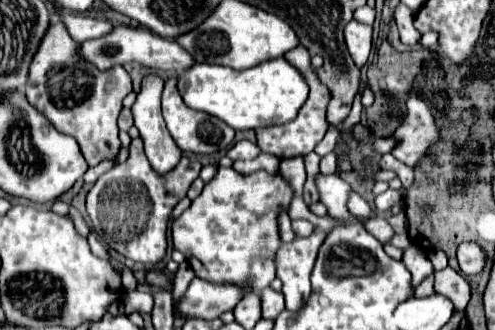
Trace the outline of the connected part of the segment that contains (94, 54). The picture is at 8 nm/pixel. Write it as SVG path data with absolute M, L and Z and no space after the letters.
M114 27L114 31L106 37L84 41L80 47L80 53L84 55L86 61L92 61L102 71L110 69L116 63L124 65L126 61L138 61L144 67L150 67L156 71L182 73L182 71L188 71L196 63L194 57L184 47L180 47L174 39L164 39L148 29L132 29L132 27Z

